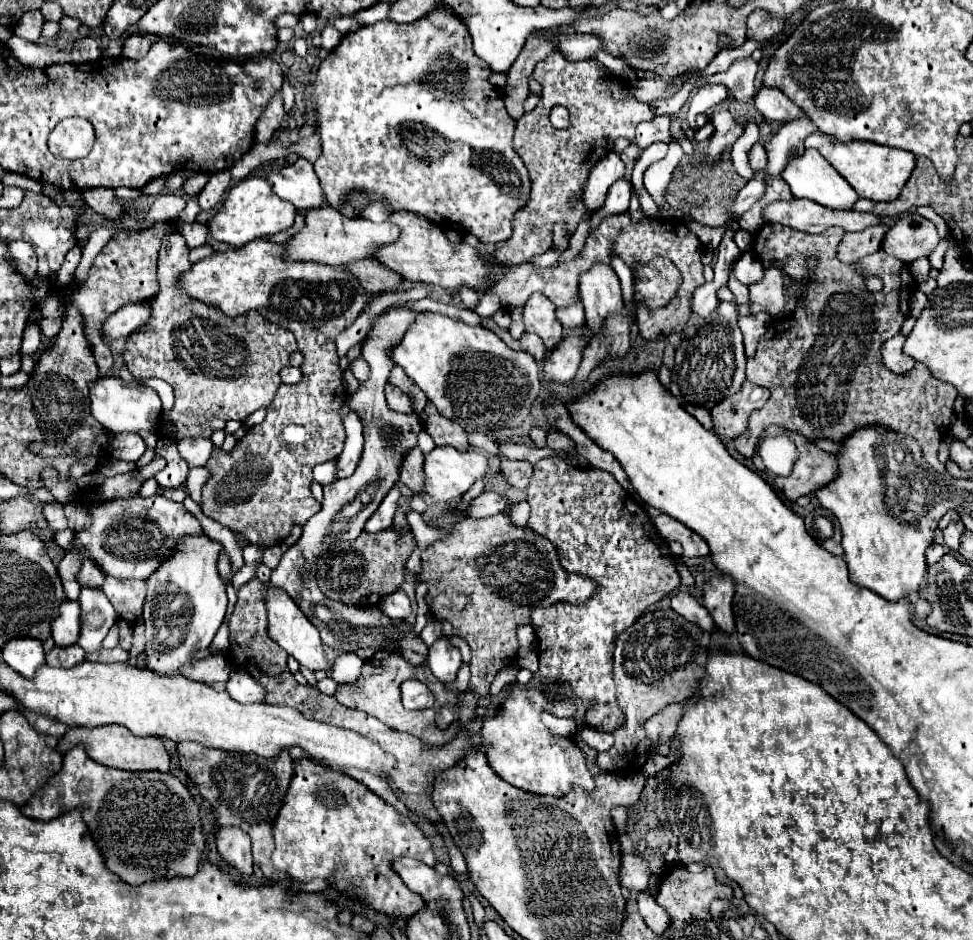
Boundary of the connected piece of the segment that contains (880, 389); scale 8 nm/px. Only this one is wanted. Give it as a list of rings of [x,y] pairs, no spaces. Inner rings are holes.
[[[829,227],[827,231],[823,231],[819,235],[809,235],[809,233],[801,233],[795,229],[779,229],[775,233],[761,235],[761,245],[765,249],[767,249],[767,245],[775,245],[773,247],[775,251],[759,251],[759,257],[765,267],[769,267],[771,261],[781,261],[783,269],[791,277],[801,279],[805,275],[811,275],[813,281],[807,285],[807,291],[805,291],[807,295],[805,295],[803,303],[799,303],[797,311],[789,319],[785,319],[785,323],[781,319],[777,325],[777,319],[775,319],[769,333],[765,333],[765,339],[759,341],[755,357],[747,359],[747,379],[753,381],[755,385],[769,389],[771,397],[763,409],[751,413],[747,431],[741,437],[733,439],[733,445],[743,457],[751,457],[755,453],[759,435],[769,425],[779,425],[779,427],[799,433],[811,441],[819,439],[819,437],[831,439],[831,441],[843,441],[843,437],[847,437],[849,433],[853,433],[859,427],[885,425],[885,427],[891,427],[907,437],[915,437],[919,441],[919,445],[923,449],[923,457],[929,461],[929,465],[939,473],[947,473],[945,465],[939,463],[939,459],[937,459],[937,451],[939,451],[939,443],[951,423],[953,401],[957,397],[955,387],[931,377],[931,371],[919,363],[905,375],[895,375],[889,369],[883,369],[883,365],[879,363],[879,349],[881,349],[883,341],[887,341],[891,335],[897,335],[901,329],[901,323],[911,313],[909,299],[913,293],[913,283],[915,283],[913,275],[903,261],[883,253],[883,249],[869,255],[867,265],[863,261],[853,263],[853,265],[839,263],[837,261],[837,245],[843,235],[845,235],[845,231],[841,227]],[[811,257],[817,259],[815,271],[807,271],[807,267],[805,267],[807,259],[811,259]],[[857,269],[863,269],[863,275],[859,275]],[[867,275],[877,275],[879,279],[883,279],[883,283],[885,283],[883,291],[869,293],[865,289]]]

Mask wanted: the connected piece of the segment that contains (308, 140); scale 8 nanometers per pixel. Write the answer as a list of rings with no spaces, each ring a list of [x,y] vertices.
[[[313,133],[313,135],[309,135],[309,137],[301,137],[297,143],[291,145],[291,149],[293,149],[293,153],[301,155],[301,157],[313,164],[317,160],[317,157],[321,155],[321,153],[319,153],[319,151],[321,151],[319,145],[321,145],[319,135]]]

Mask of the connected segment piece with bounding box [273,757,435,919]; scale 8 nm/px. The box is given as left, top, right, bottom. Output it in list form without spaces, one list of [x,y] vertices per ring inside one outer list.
[[[307,757],[295,761],[295,773],[291,777],[279,815],[273,823],[273,839],[275,869],[289,873],[299,883],[307,883],[315,877],[325,877],[329,881],[329,895],[355,893],[355,889],[363,889],[363,901],[367,901],[371,909],[401,919],[411,917],[415,911],[423,907],[423,901],[415,893],[409,893],[409,889],[403,885],[397,873],[391,869],[391,861],[395,857],[413,857],[433,867],[435,851],[429,839],[419,831],[419,827],[413,821],[409,821],[405,815],[401,815],[389,803],[385,803],[381,797],[369,791],[363,783],[351,779],[345,773],[337,773]]]

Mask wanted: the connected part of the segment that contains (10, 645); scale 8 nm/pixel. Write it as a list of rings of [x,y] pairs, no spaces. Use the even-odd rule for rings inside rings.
[[[15,637],[3,645],[1,653],[3,661],[27,679],[31,679],[35,671],[45,663],[43,645],[33,637]]]

